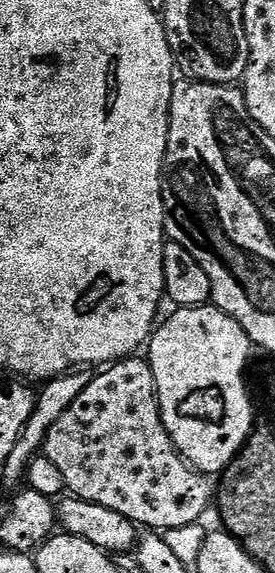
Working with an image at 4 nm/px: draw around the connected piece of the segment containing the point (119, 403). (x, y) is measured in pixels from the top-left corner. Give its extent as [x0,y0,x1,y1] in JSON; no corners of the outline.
[43,358,215,533]

